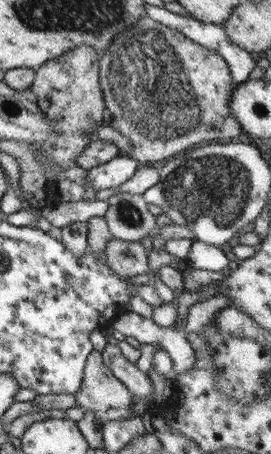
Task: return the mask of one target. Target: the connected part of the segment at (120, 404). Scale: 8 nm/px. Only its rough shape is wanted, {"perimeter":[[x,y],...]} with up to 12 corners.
{"perimeter":[[92,349],[76,403],[98,426],[131,419],[132,394]]}

